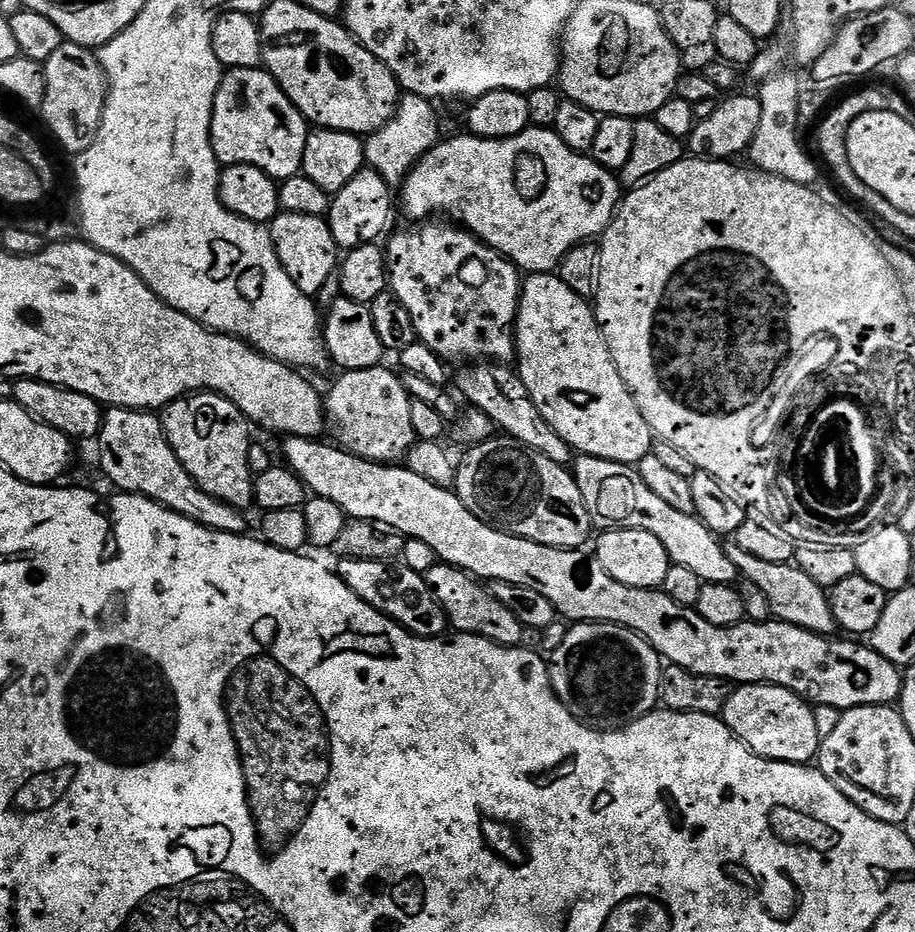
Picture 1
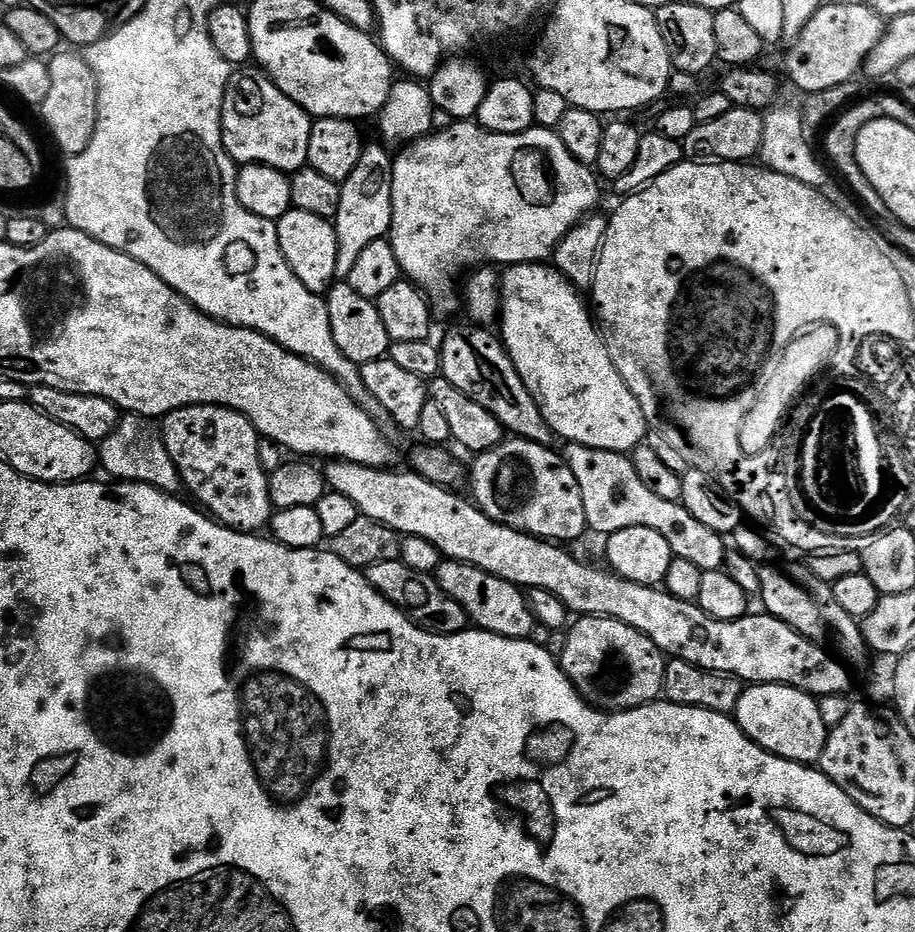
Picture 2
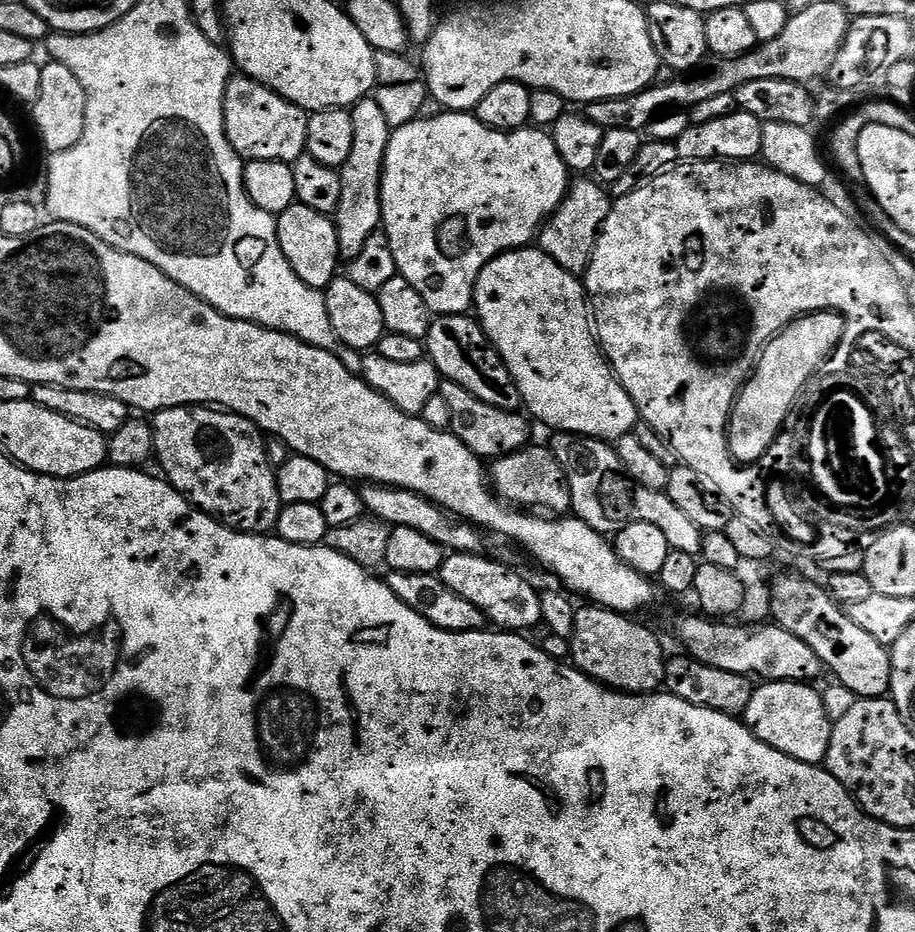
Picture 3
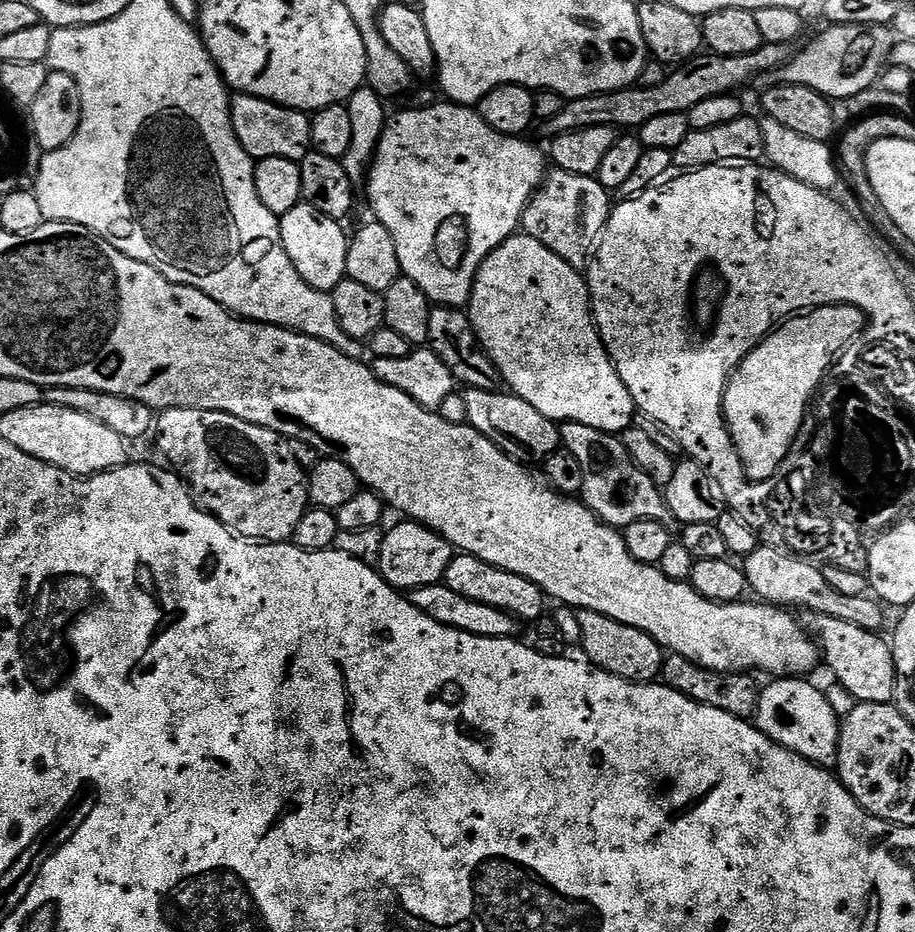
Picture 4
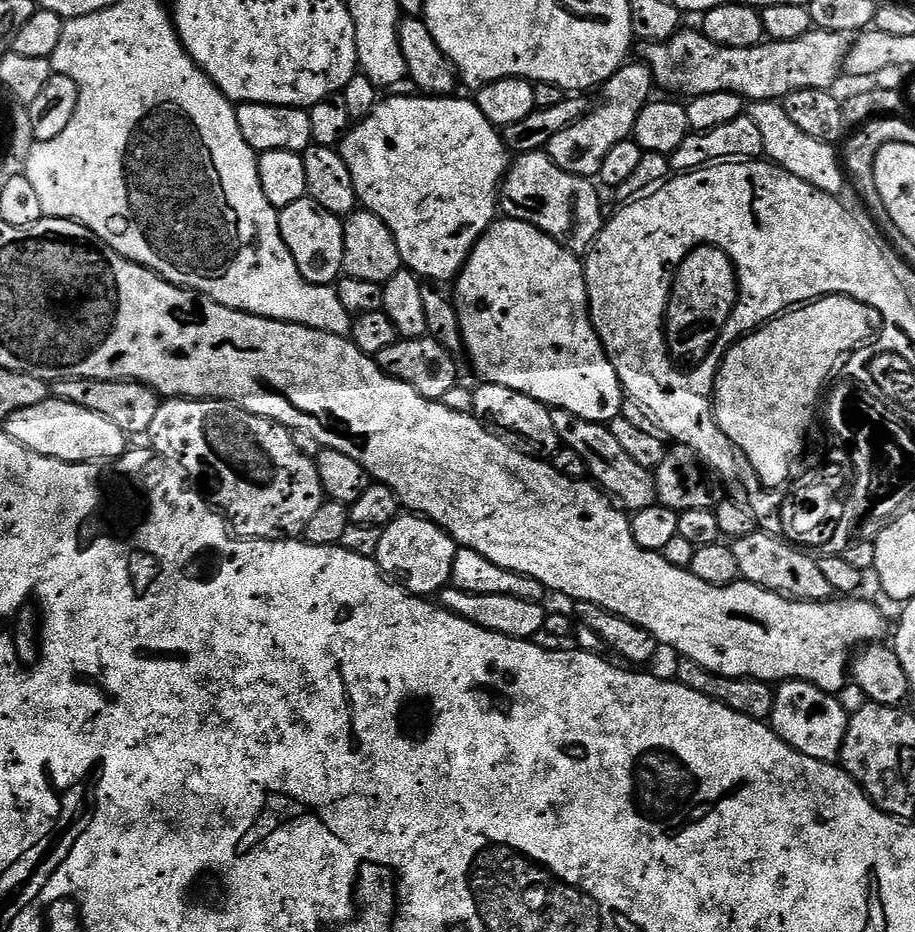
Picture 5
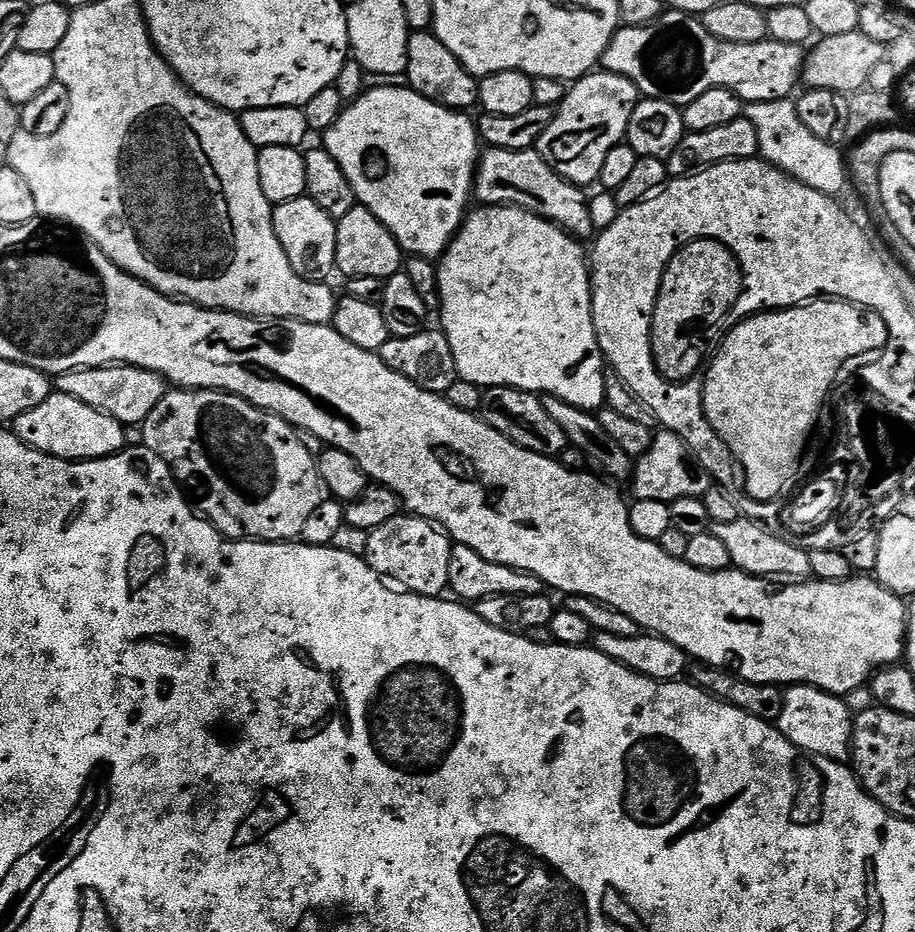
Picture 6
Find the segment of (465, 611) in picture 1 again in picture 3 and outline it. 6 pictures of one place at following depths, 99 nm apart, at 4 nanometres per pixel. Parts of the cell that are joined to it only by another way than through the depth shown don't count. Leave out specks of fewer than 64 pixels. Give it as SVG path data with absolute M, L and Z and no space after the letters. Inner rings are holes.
M453 552L445 555L439 570L441 582L450 586L458 598L466 598L484 616L489 625L505 632L528 634L531 628L540 628L542 624L542 602L540 592L520 572L499 564L496 560L487 560L487 555L474 552Z

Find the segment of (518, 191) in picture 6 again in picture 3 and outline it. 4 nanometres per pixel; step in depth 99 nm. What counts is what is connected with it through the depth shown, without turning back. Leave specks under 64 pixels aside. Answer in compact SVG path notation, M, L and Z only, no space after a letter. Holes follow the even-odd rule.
M580 178L577 180L580 181L577 184L575 181L569 187L564 201L558 206L551 220L541 227L538 233L538 247L550 258L554 258L554 262L558 262L562 270L580 278L590 266L596 239L600 236L600 231L610 214L614 200L595 179Z

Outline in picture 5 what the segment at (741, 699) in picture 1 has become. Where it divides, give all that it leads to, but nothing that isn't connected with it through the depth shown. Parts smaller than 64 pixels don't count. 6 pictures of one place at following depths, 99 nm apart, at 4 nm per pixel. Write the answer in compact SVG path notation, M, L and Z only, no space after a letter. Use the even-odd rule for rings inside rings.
M785 680L775 689L772 698L770 727L791 748L806 754L806 758L831 764L839 761L849 715L850 713L841 706L837 695L823 692L818 686L801 680Z

